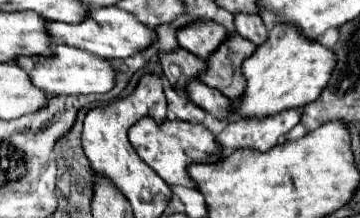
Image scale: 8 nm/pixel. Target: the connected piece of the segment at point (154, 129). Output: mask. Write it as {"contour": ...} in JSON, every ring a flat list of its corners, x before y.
{"contour":[[141,117,129,129,129,141,135,147,137,155,147,165,151,165,167,185,195,187,195,183,187,175,187,165,211,163,221,157,221,147,215,143,213,133,207,131,201,123,189,123,189,121,177,121,177,119,173,119,173,121,165,119,163,123,157,123,151,117]]}

